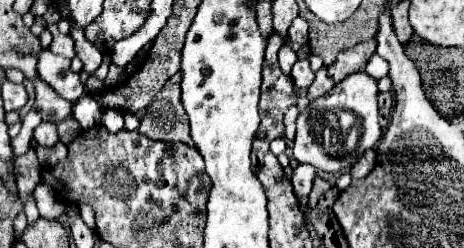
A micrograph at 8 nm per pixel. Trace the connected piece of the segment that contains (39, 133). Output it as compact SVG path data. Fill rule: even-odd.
M53 122L39 124L33 132L33 140L35 140L35 144L41 144L41 146L53 146L59 140L57 126Z

